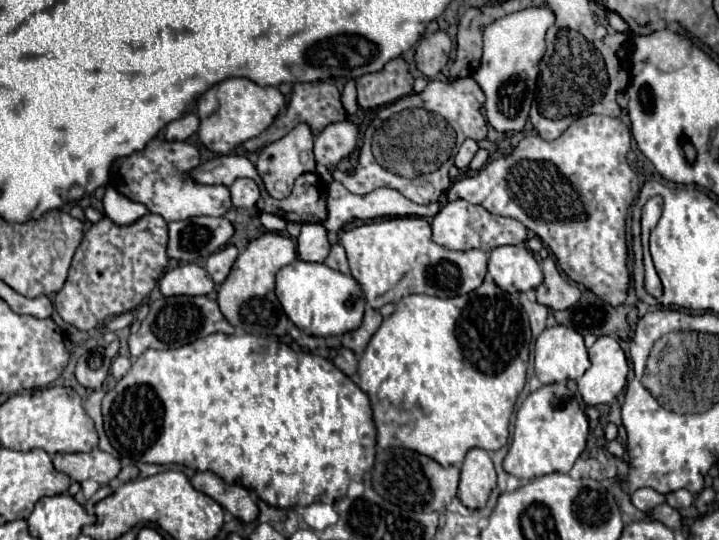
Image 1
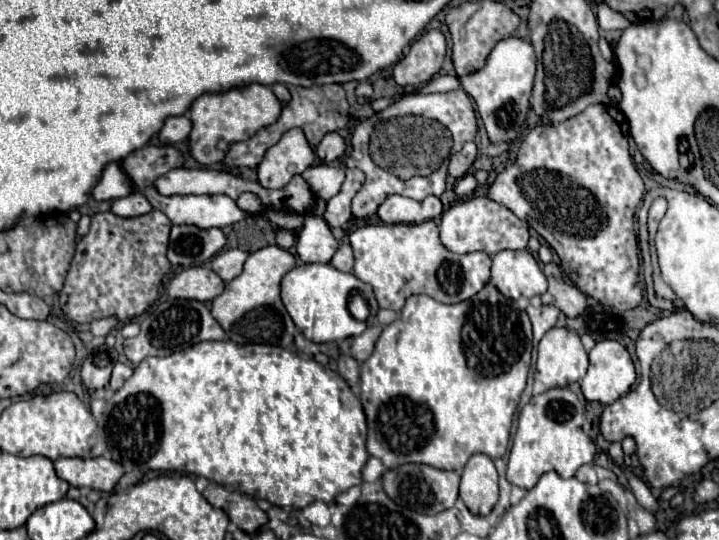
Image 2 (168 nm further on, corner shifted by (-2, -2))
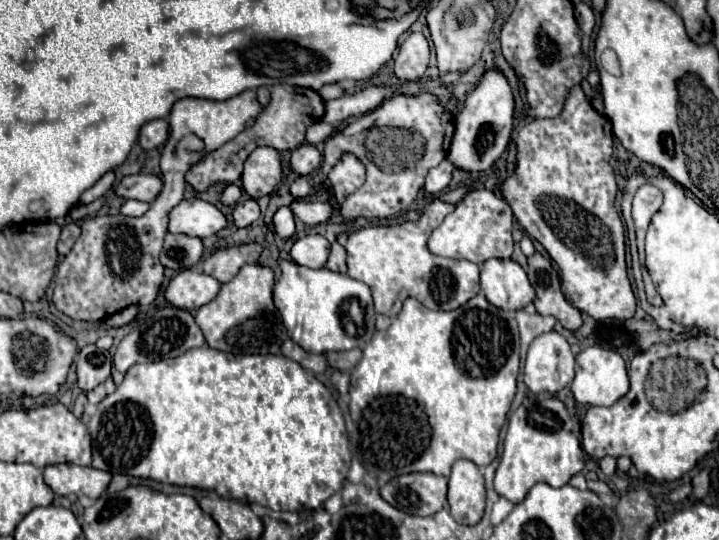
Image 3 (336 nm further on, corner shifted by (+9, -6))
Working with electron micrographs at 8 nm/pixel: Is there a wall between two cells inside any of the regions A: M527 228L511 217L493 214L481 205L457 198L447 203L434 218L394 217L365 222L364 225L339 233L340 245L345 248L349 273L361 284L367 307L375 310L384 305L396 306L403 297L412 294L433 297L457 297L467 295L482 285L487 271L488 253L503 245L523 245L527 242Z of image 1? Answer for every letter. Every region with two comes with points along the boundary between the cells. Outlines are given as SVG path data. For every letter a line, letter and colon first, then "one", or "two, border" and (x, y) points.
A: two, border (430, 220), (431, 237), (438, 244), (453, 250), (480, 248), (487, 254)

